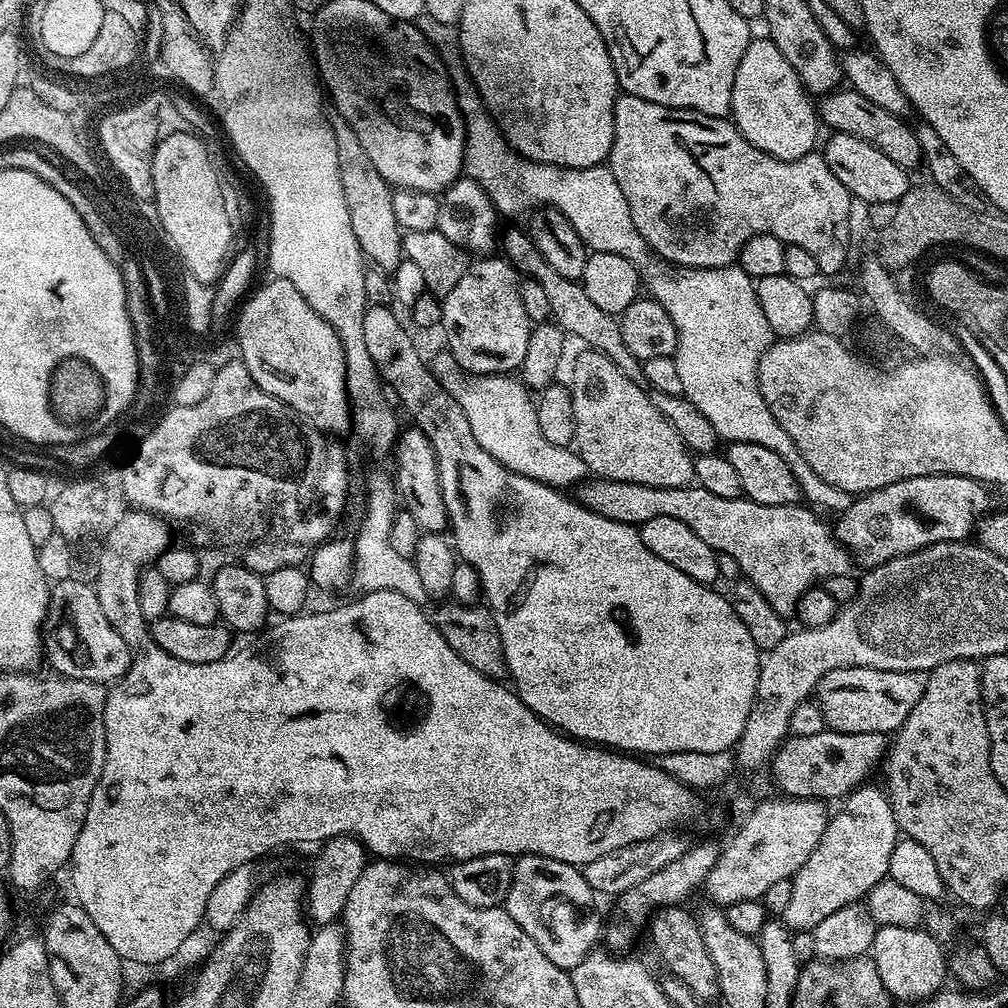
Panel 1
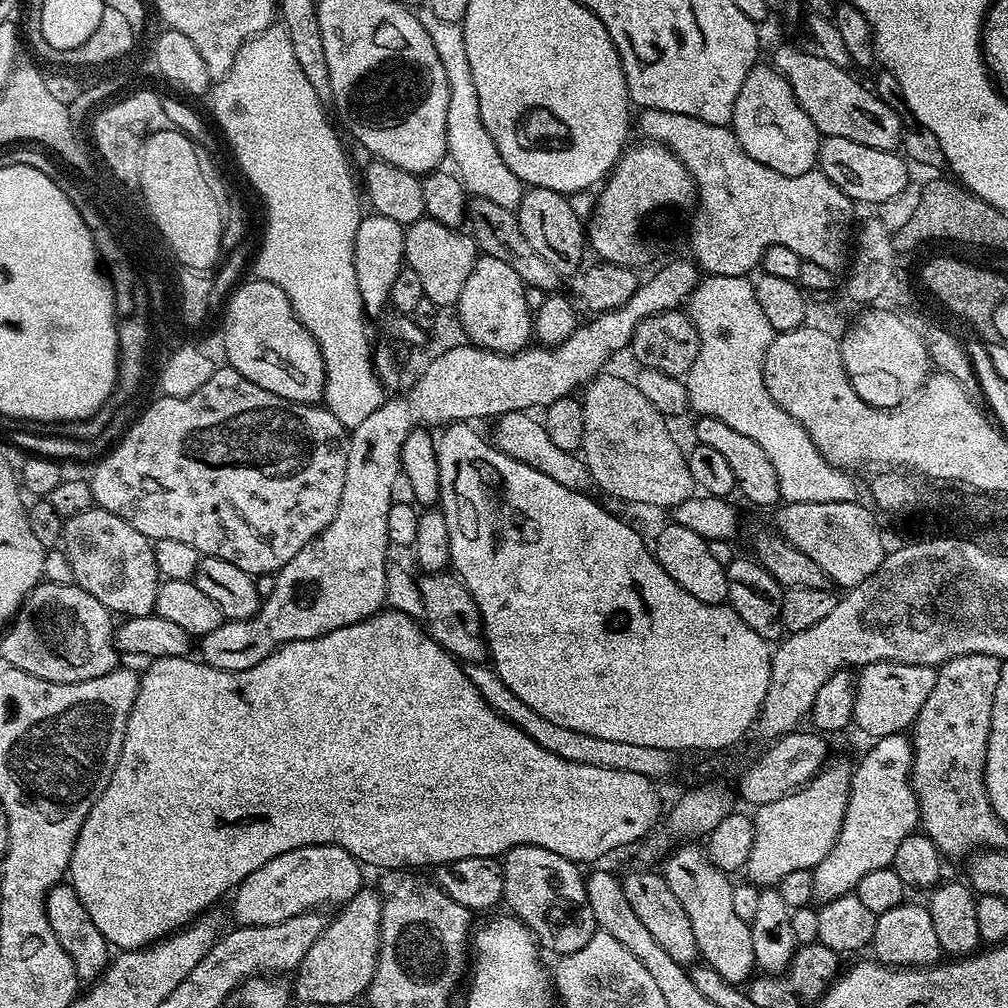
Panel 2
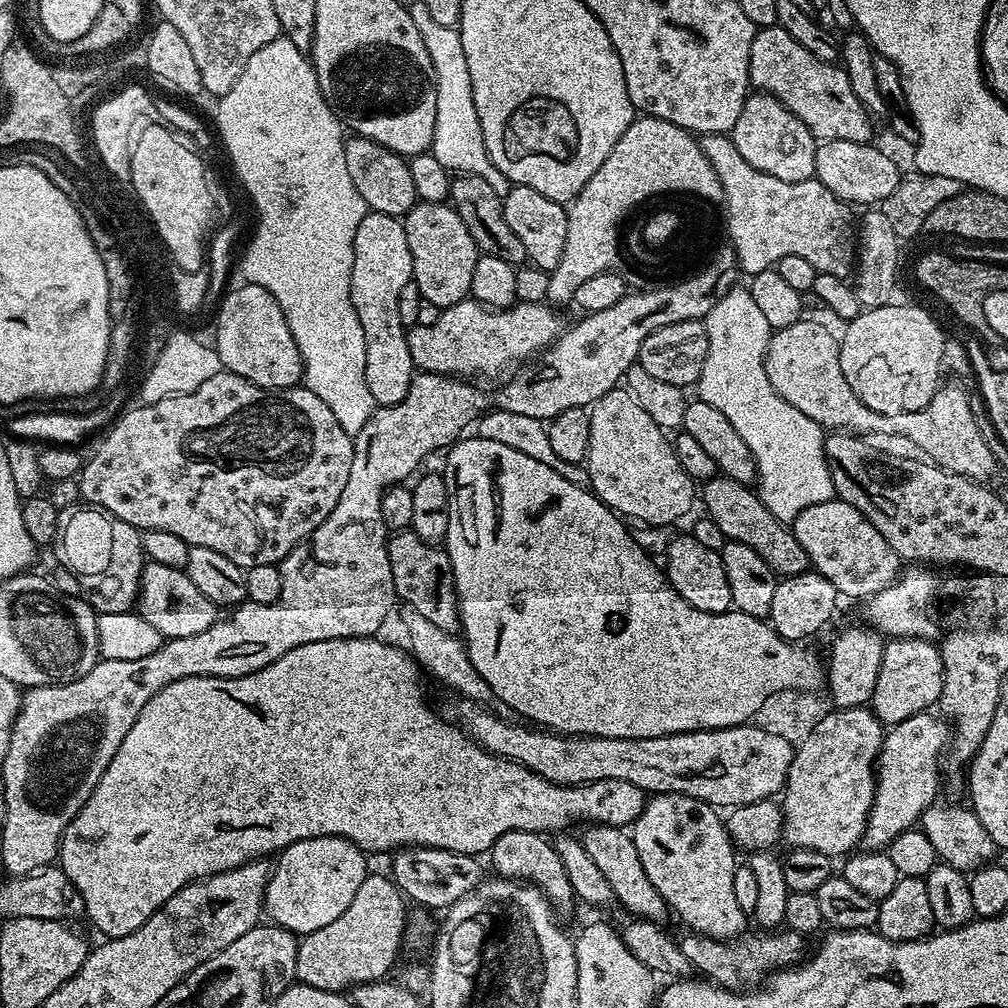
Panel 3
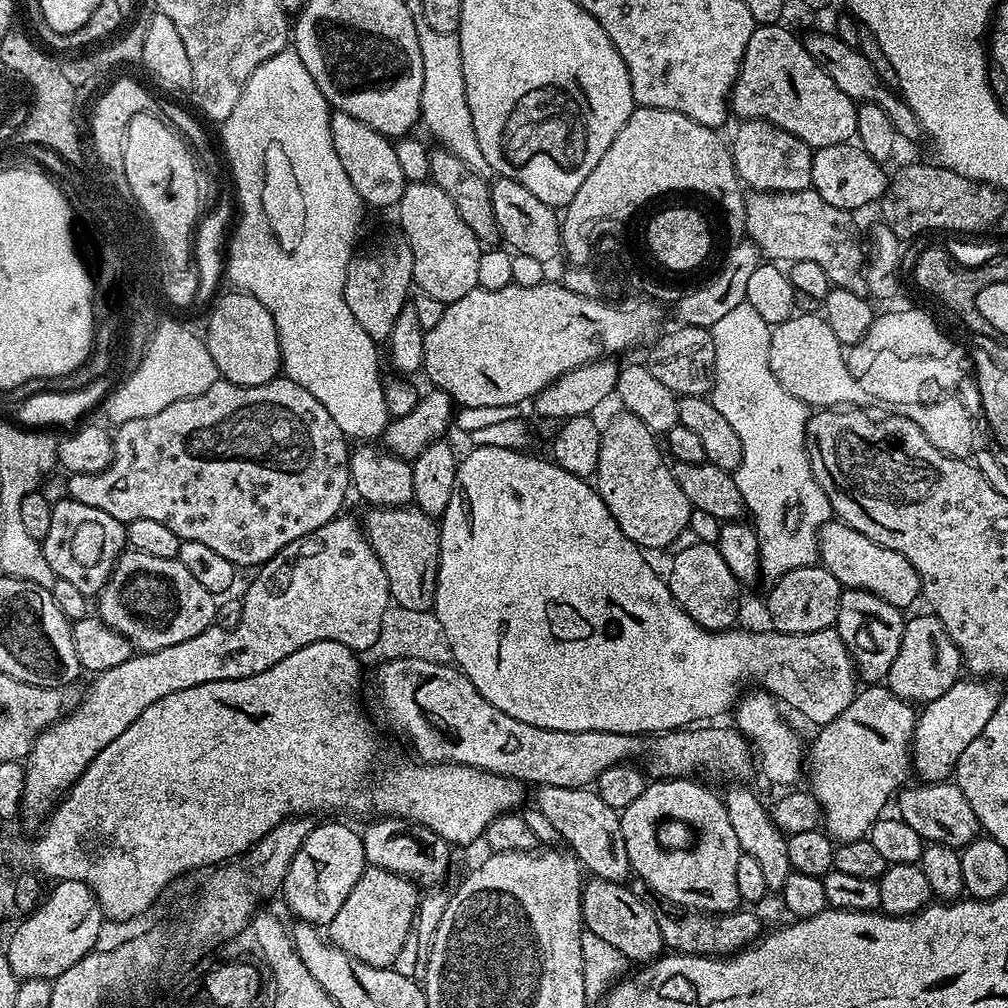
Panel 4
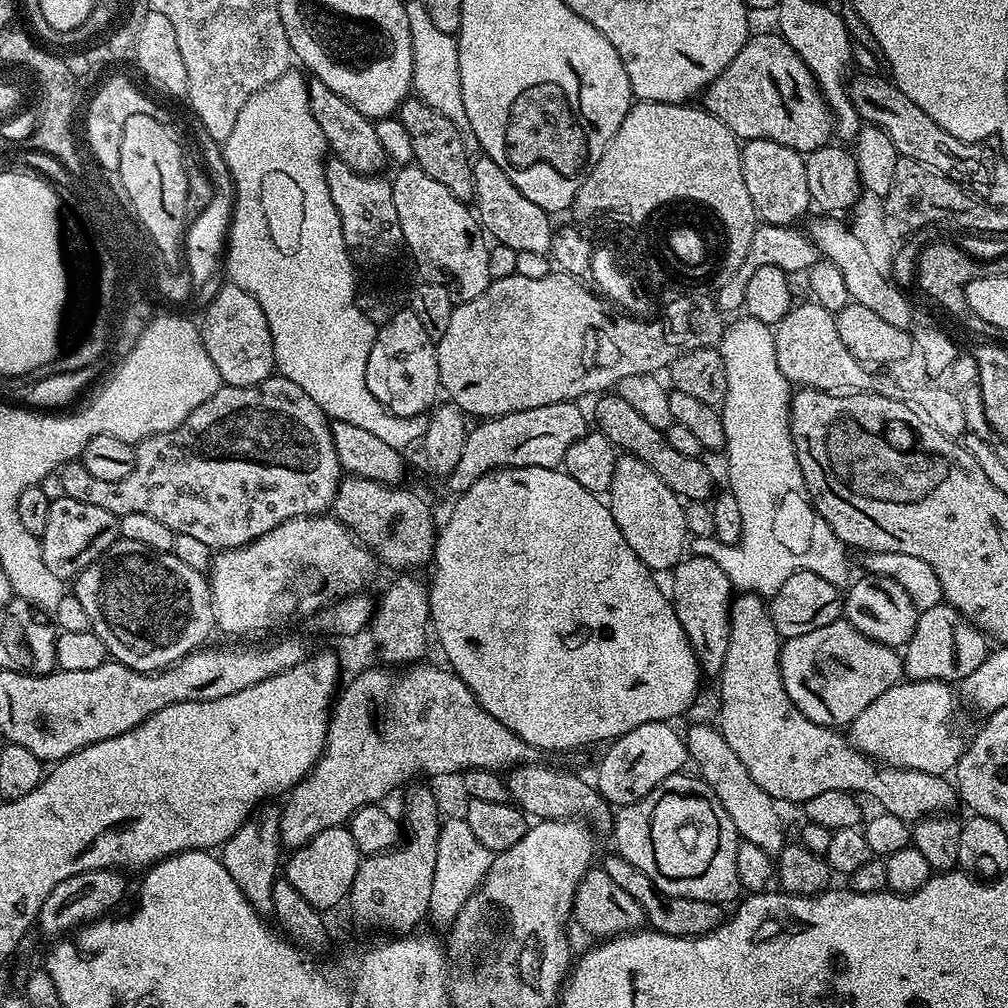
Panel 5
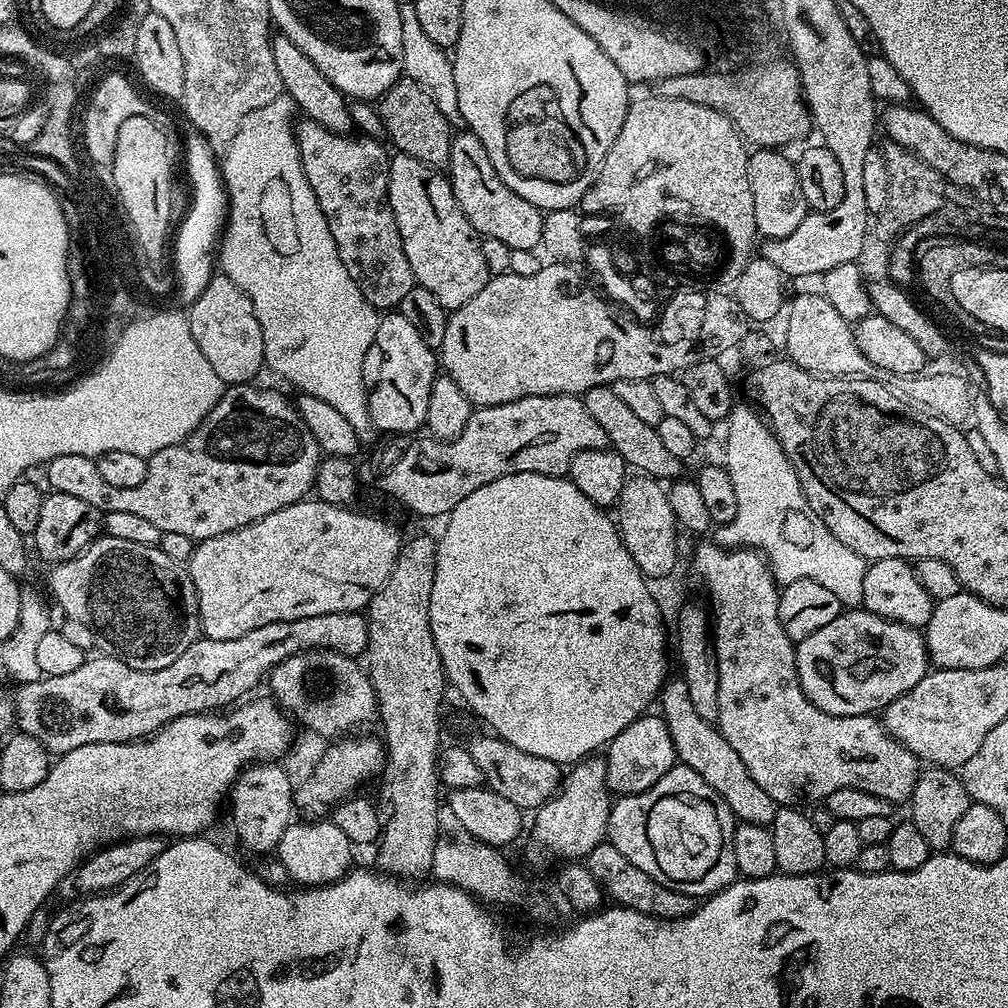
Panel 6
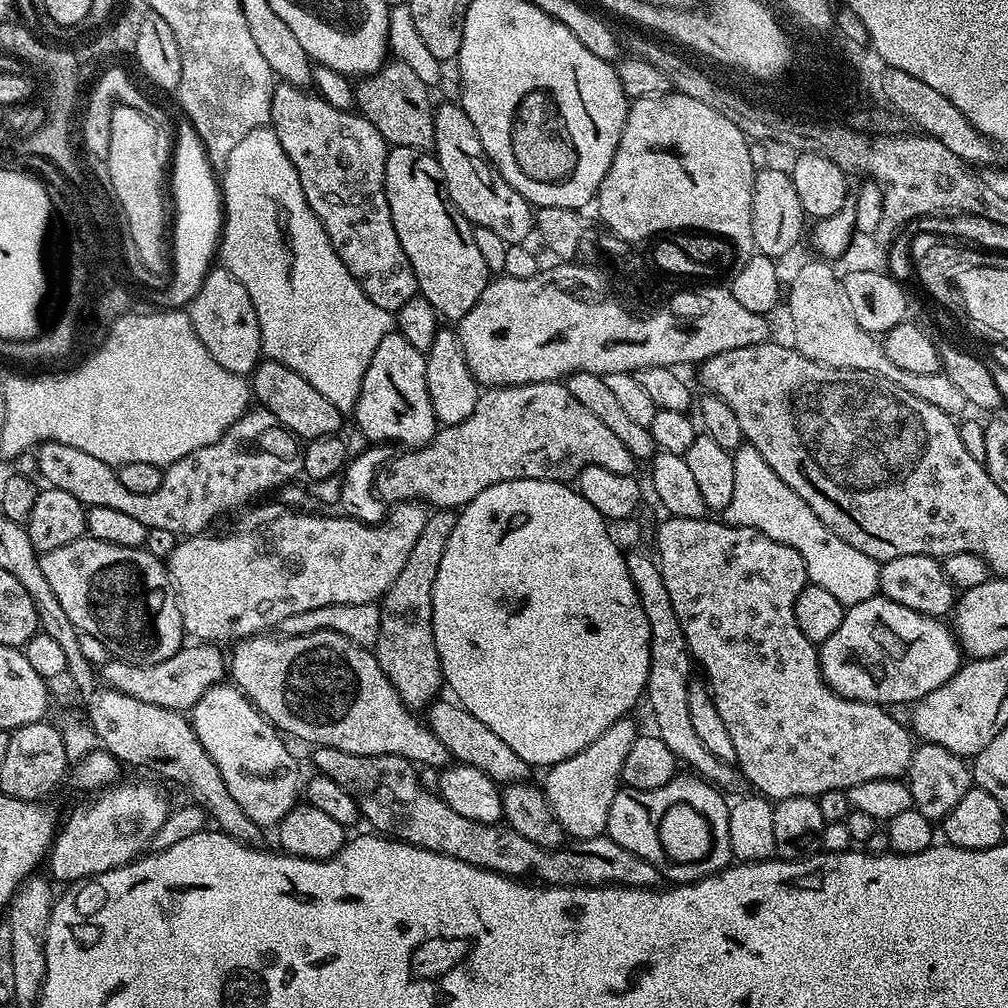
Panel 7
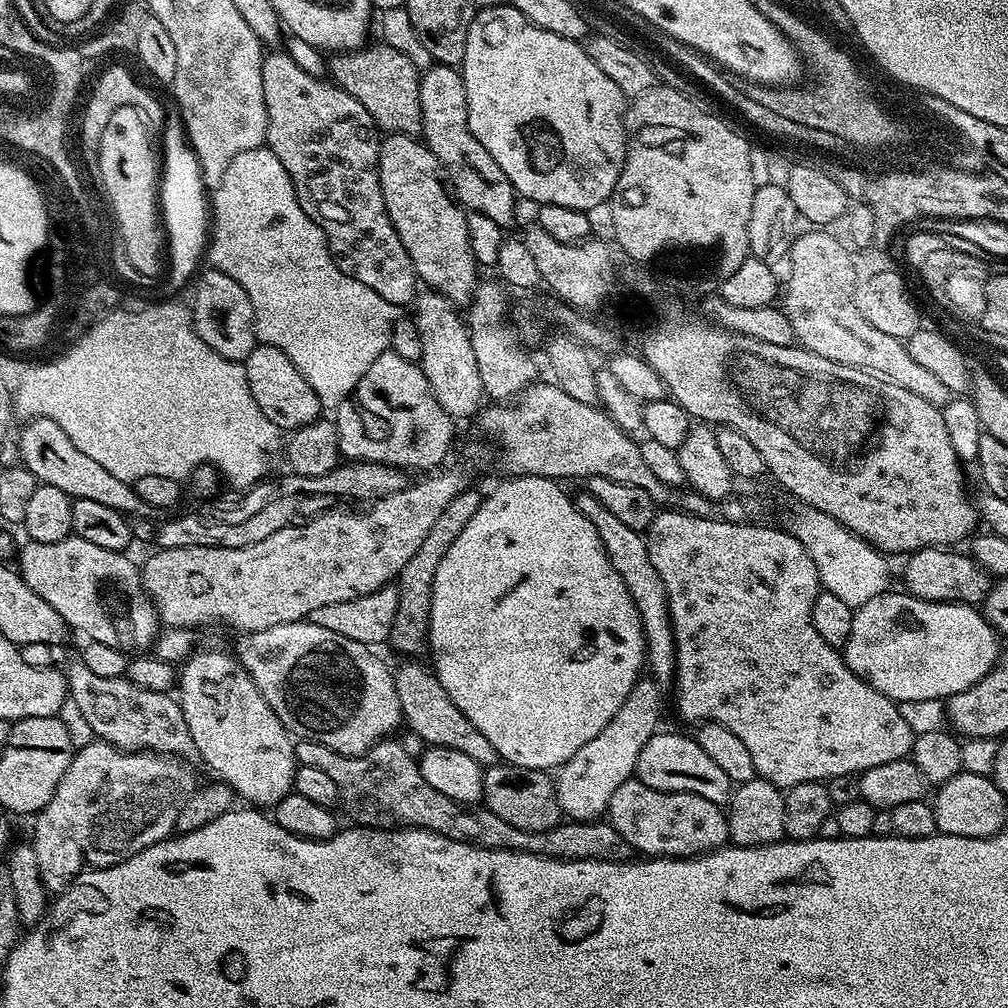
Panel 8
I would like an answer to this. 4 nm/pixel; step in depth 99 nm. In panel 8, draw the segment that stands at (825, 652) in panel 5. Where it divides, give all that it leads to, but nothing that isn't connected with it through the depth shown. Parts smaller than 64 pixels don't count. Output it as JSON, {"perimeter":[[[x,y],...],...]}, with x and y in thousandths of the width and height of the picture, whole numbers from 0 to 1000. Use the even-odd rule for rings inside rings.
{"perimeter":[[[882,585],[863,593],[845,608],[843,633],[837,638],[835,650],[839,661],[847,665],[867,685],[890,696],[916,693],[939,695],[940,691],[966,681],[983,663],[987,663],[994,646],[993,632],[980,619],[975,606],[963,599],[923,597],[904,591],[899,585]]]}

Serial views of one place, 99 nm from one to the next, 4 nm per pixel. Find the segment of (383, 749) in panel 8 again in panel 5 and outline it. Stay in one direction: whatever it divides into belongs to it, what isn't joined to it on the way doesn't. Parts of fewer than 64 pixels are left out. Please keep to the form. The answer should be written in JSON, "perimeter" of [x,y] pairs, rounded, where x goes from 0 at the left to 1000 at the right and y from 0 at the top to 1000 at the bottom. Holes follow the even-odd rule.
{"perimeter":[[[613,847],[606,848],[597,854],[599,864],[601,867],[605,867],[605,870],[609,871],[609,874],[613,875],[613,878],[617,879],[630,895],[635,897],[639,904],[640,914],[650,924],[662,929],[699,929],[701,925],[706,925],[711,919],[718,916],[720,905],[715,898],[700,895],[696,891],[662,889],[649,880],[645,871],[641,871],[641,867],[637,867],[637,863],[633,863],[633,859],[629,859],[629,855],[617,851]]]}

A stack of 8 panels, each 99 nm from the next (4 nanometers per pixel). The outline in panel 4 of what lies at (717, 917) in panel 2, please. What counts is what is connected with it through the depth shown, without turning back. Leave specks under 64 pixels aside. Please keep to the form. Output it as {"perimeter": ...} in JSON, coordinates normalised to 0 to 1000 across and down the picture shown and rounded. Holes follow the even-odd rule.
{"perimeter":[[[687,772],[651,774],[640,780],[637,788],[615,806],[623,859],[651,884],[654,892],[691,905],[728,905],[736,897],[730,875],[732,851],[736,847],[732,831],[728,828],[728,819],[724,819],[717,793],[690,776]]]}

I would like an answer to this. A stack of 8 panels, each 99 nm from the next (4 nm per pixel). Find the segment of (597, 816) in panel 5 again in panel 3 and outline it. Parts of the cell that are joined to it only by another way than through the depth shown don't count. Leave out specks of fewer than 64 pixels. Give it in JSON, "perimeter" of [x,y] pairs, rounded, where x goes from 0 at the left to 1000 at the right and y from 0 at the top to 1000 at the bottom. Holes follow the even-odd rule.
{"perimeter":[[[588,817],[580,820],[577,826],[577,834],[581,846],[585,847],[586,854],[597,863],[598,870],[605,875],[605,881],[610,889],[610,896],[616,897],[628,910],[637,913],[657,915],[665,909],[663,897],[649,883],[649,875],[641,867],[637,859],[637,851],[633,851],[633,843],[629,839],[626,828],[619,821],[610,821],[604,817]]]}

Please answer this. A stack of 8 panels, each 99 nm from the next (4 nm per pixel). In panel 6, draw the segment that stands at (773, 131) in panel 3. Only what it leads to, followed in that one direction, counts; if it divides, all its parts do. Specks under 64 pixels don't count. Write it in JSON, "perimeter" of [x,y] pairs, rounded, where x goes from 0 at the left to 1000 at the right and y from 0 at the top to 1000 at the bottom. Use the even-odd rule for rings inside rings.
{"perimeter":[[[755,147],[747,150],[742,157],[742,176],[744,177],[744,192],[748,192],[748,220],[751,231],[755,235],[767,238],[780,236],[796,221],[796,216],[804,209],[800,200],[800,192],[796,192],[796,185],[790,176],[789,162],[778,156],[774,149]]]}

